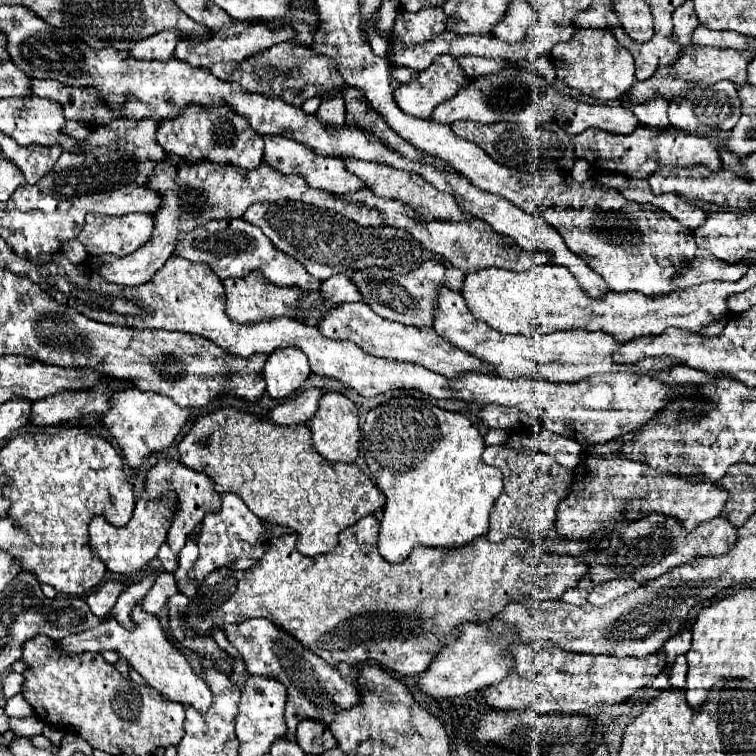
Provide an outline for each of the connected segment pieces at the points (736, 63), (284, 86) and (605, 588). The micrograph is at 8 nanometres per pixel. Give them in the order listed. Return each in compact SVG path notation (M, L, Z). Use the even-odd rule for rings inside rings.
M688 45L682 49L682 55L678 57L678 63L674 67L658 67L658 71L646 79L636 81L628 91L630 103L644 103L654 99L656 95L662 95L666 101L674 99L686 99L692 89L704 89L710 87L722 79L732 81L734 85L746 83L746 67L750 61L750 51L734 51L734 49L716 49L716 47L702 47L702 45Z
M294 41L276 43L268 51L254 53L254 55L250 55L250 59L244 59L242 63L224 63L224 65L218 63L210 71L216 73L218 79L234 81L234 83L246 87L248 91L262 93L266 97L280 97L286 103L292 103L296 107L300 107L306 99L310 99L314 95L322 95L322 91L332 91L334 87L344 85L344 79L338 73L338 69L334 67L330 57L316 55L312 49L302 47Z
M632 579L606 581L594 587L588 595L588 601L595 606L603 606L625 593L638 589L638 587L640 587L640 583L636 583ZM596 593L598 593L598 597L596 597Z

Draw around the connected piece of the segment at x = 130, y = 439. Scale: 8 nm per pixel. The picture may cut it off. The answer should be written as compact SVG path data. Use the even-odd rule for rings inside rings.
M126 381L124 387L118 387L112 395L110 411L100 415L100 423L110 429L110 435L118 441L128 467L140 469L144 459L154 453L166 451L174 439L180 435L182 427L188 423L192 409L178 407L170 397L158 393L144 393L134 383Z

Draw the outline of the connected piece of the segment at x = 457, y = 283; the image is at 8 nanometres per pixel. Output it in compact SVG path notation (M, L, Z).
M450 265L450 269L446 269L446 279L444 279L444 285L450 287L450 291L462 291L462 283L464 283L464 273L460 269L454 269Z

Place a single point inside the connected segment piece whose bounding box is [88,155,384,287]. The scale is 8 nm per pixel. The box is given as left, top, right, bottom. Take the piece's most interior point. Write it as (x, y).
(193, 195)

